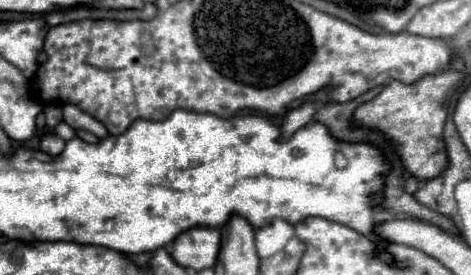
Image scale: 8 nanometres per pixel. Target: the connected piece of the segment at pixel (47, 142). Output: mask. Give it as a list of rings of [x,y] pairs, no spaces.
[[[52,132],[44,134],[44,136],[42,136],[42,142],[40,142],[40,150],[46,152],[46,154],[52,154],[52,156],[60,154],[60,152],[64,150],[64,146],[66,146],[66,142],[64,142],[62,138],[54,136]]]

